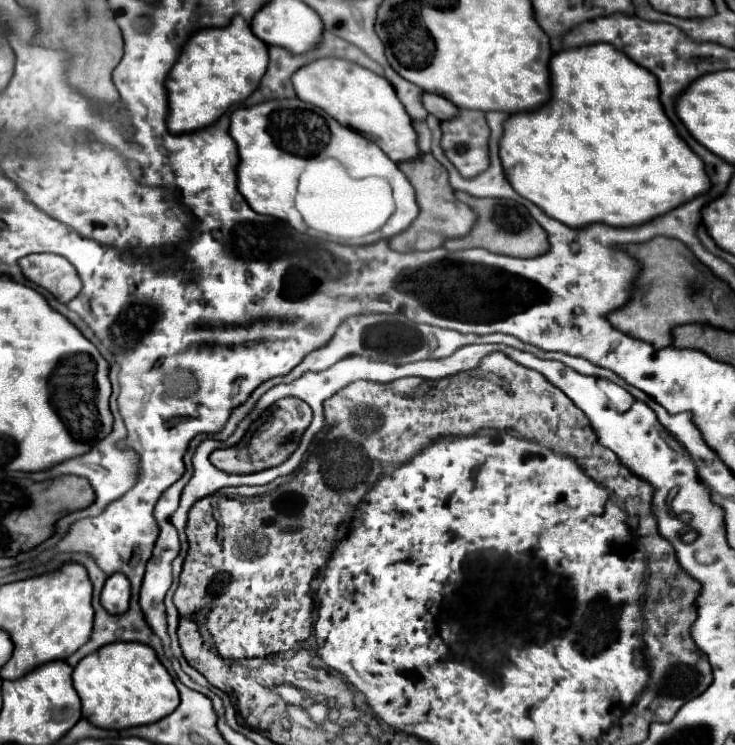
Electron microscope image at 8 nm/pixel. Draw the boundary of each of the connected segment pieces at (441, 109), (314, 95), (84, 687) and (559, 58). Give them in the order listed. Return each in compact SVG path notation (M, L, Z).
M423 91L423 93L421 93L421 101L423 101L423 107L425 107L431 115L435 115L439 121L445 121L445 119L453 117L453 113L457 113L457 107L455 107L451 101L447 101L445 97L441 97L441 95Z
M325 57L297 69L291 75L291 83L297 97L319 105L341 125L361 133L369 141L375 141L375 145L379 145L391 161L401 163L421 155L411 117L405 113L405 107L397 99L393 85L385 77L379 77L377 73L347 59Z
M115 641L89 653L73 669L73 687L81 697L83 717L103 729L125 729L155 723L179 705L179 691L145 643Z
M605 43L555 53L549 61L549 73L551 99L535 111L509 115L499 141L503 171L521 197L569 227L591 223L631 227L651 221L709 191L711 183L705 175L703 161L677 135L661 109L653 73L645 73L641 65L633 65L625 53Z

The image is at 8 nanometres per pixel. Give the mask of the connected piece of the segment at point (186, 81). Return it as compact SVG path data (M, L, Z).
M235 15L227 27L195 31L165 79L169 131L189 133L215 123L231 105L243 103L257 89L265 75L267 61L267 45L253 35L249 23L241 15Z

